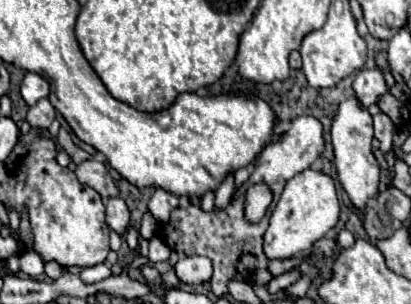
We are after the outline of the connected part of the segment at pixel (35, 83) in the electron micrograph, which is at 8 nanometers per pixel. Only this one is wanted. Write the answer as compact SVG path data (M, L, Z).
M28 72L28 74L24 76L24 80L22 80L20 94L22 94L22 98L26 100L28 106L34 106L40 98L48 98L48 94L50 94L50 84L48 84L40 74Z

